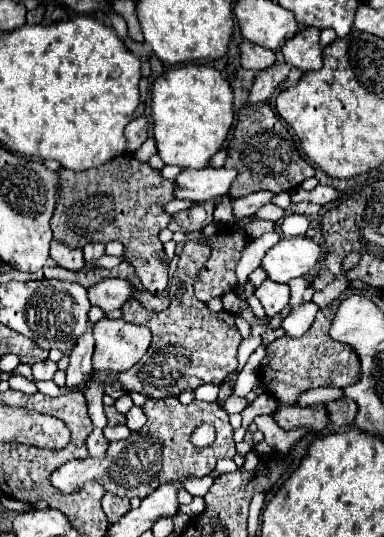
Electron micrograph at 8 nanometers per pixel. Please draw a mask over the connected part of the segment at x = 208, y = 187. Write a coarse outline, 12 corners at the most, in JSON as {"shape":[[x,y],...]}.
{"shape":[[229,168],[183,170],[175,198],[213,202],[229,192]]}

